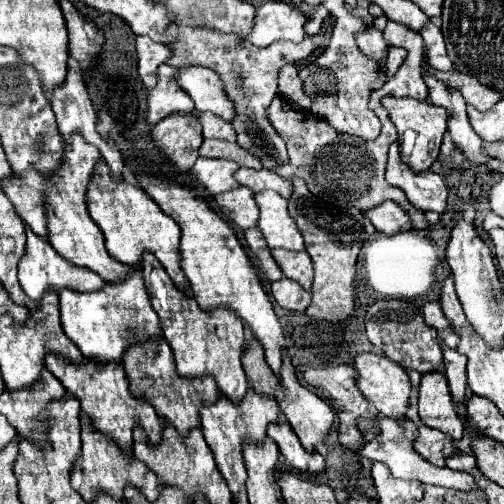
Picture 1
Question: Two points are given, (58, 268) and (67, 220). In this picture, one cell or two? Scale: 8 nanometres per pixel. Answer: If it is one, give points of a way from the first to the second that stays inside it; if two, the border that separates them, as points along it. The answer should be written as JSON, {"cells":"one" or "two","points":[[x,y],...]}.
{"cells":"two","points":[[48,240],[51,246],[65,260],[79,268],[91,270],[96,275],[101,276],[106,284]]}

